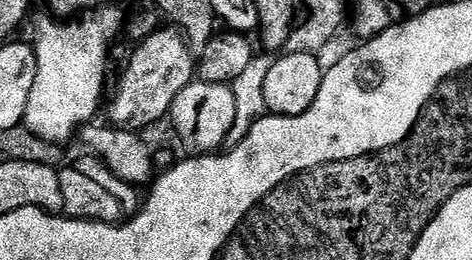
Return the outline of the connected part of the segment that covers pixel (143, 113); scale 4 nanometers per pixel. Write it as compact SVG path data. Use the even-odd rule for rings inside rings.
M151 30L130 55L118 84L114 87L114 96L110 99L111 124L119 128L141 129L157 119L165 120L170 113L174 99L196 75L196 59L181 30Z

